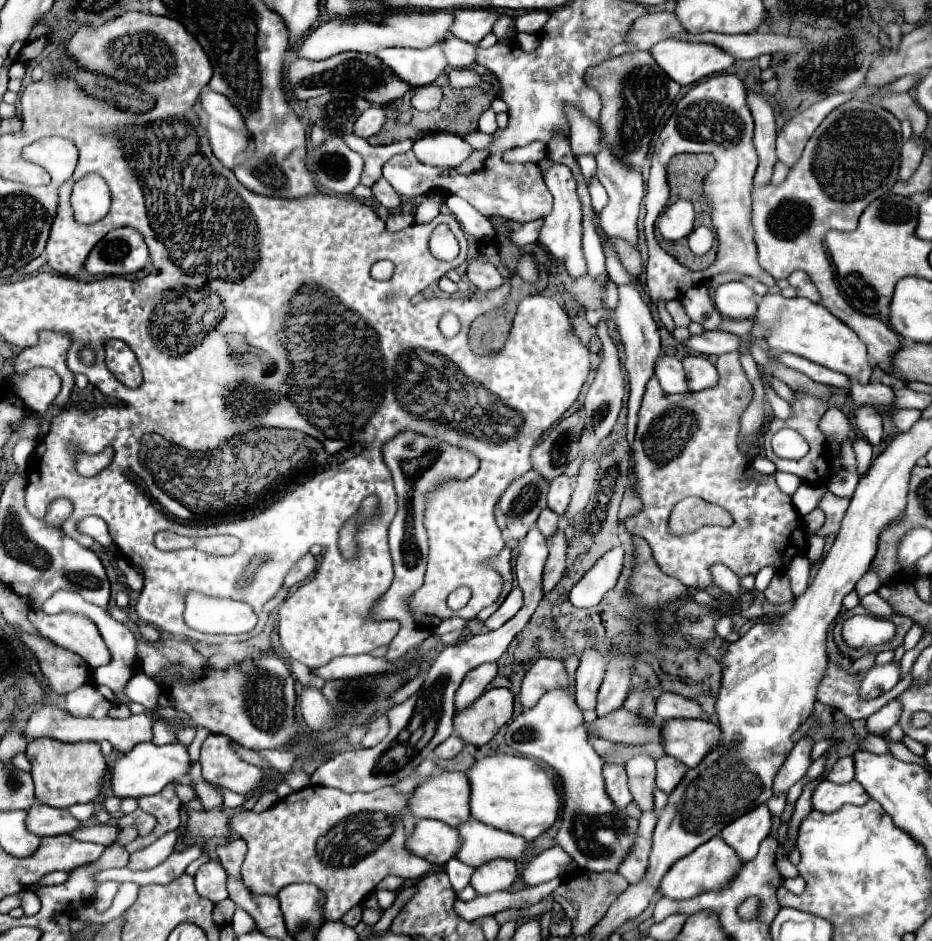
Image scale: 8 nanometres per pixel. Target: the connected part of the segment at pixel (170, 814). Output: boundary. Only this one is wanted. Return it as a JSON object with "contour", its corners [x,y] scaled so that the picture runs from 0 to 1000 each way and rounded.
{"contour":[[[187,830],[187,832],[180,832],[180,834],[178,834],[172,843],[167,843],[167,845],[150,847],[150,849],[148,849],[148,858],[150,858],[152,862],[165,866],[165,868],[170,870],[170,875],[167,875],[167,879],[165,879],[165,883],[163,883],[161,887],[157,887],[157,889],[146,889],[142,896],[135,898],[135,902],[137,902],[139,906],[144,906],[144,904],[148,904],[148,902],[155,902],[157,898],[161,898],[161,896],[165,896],[167,892],[172,892],[176,885],[191,881],[191,877],[193,877],[193,864],[191,864],[191,860],[193,860],[193,849],[191,849],[191,845],[189,845],[189,841],[187,841],[187,834],[189,834],[189,830]]]}

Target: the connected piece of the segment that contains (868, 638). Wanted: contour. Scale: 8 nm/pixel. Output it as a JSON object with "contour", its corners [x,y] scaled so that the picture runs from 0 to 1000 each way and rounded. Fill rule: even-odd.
{"contour":[[[916,654],[906,660],[906,681],[912,688],[940,688],[959,677],[959,662],[938,654]]]}

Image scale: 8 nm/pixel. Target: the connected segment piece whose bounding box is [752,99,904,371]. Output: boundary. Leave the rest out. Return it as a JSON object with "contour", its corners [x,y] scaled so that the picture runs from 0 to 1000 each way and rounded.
{"contour":[[[912,105],[880,131],[839,197],[826,194],[807,203],[807,239],[815,282],[833,299],[843,296],[854,286],[865,288],[882,313],[882,324],[925,358],[933,382],[948,394],[955,394],[955,379],[966,360],[944,339],[916,330],[895,298],[882,254],[891,243],[916,245],[929,218],[959,199],[968,152],[966,129],[955,118],[933,107]]]}

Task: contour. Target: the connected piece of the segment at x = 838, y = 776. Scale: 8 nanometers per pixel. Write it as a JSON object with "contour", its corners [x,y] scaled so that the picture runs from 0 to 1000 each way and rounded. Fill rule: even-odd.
{"contour":[[[910,802],[910,804],[903,804],[899,807],[899,811],[893,815],[893,819],[888,821],[888,830],[893,832],[912,832],[916,828],[916,804]]]}

